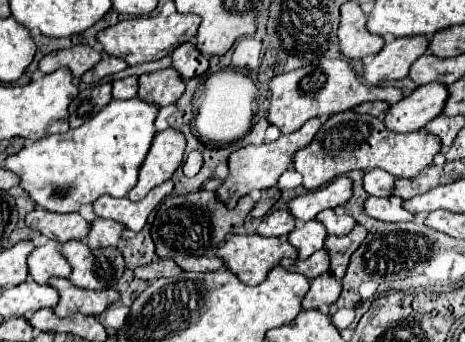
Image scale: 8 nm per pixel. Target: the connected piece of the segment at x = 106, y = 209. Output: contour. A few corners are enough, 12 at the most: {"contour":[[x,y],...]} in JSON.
{"contour":[[174,180],[152,188],[146,198],[100,196],[98,218],[140,232],[150,212],[172,192]]}

